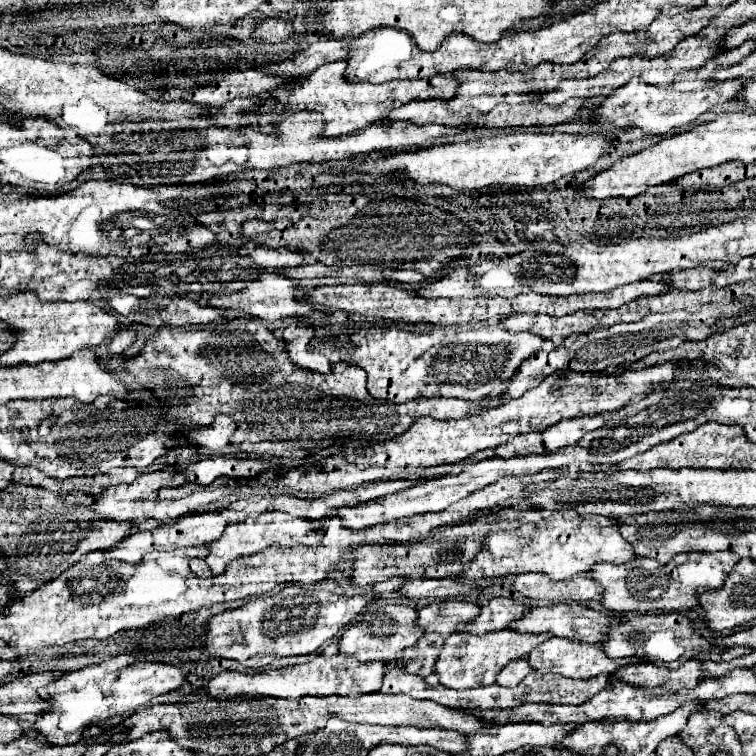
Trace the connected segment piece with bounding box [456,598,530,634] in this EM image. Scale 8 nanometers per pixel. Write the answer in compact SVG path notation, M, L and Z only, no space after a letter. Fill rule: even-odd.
M492 598L482 606L482 612L478 618L466 624L458 624L458 632L468 634L486 634L496 630L506 630L514 620L526 616L530 612L528 606L512 600L512 598Z

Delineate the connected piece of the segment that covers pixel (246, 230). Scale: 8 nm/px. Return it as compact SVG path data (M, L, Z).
M250 220L250 222L242 224L242 236L246 236L246 240L254 240L254 238L270 232L270 228L274 228L274 224L266 224L264 220Z

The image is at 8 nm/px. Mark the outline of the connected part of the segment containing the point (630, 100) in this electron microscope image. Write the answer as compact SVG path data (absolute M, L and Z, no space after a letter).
M632 78L626 86L614 90L614 94L608 96L600 104L600 108L594 112L594 120L610 122L618 128L636 126L642 132L666 134L666 132L674 130L676 126L694 122L700 114L712 110L716 104L732 100L734 96L738 96L738 88L742 88L742 84L746 84L744 78L732 78L732 80L722 80L722 82L698 78L698 80L688 80L688 90L686 90L686 88L676 88L676 86L658 88L658 86L646 84L638 78Z

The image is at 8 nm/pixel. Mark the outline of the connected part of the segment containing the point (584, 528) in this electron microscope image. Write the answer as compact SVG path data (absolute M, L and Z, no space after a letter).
M556 510L548 516L544 528L524 524L516 530L500 530L490 534L478 556L464 566L464 572L458 576L466 582L478 580L484 576L506 576L506 574L526 574L526 572L544 572L552 580L566 580L576 574L590 572L594 564L612 562L626 564L636 560L634 548L628 540L622 540L616 520L604 520L601 515L578 514L576 510Z

